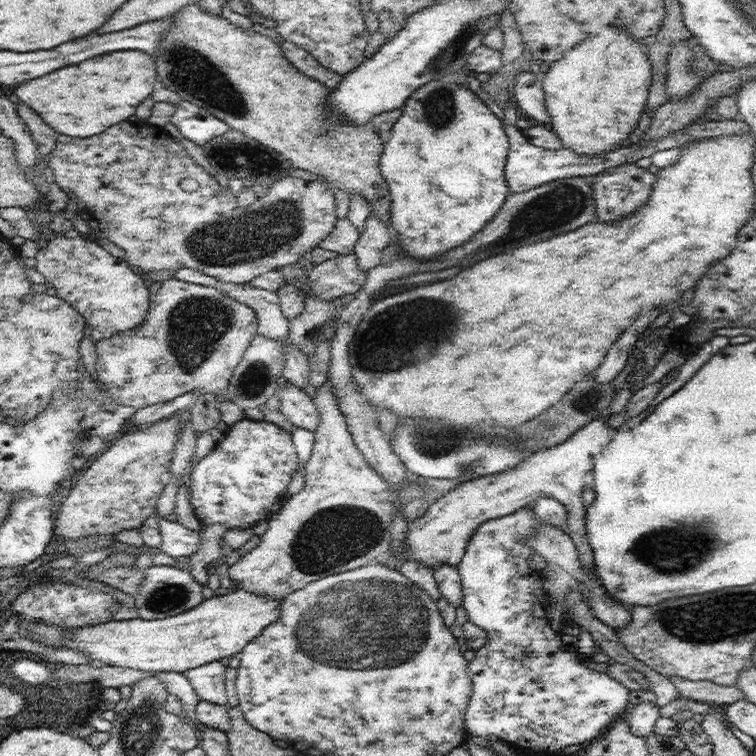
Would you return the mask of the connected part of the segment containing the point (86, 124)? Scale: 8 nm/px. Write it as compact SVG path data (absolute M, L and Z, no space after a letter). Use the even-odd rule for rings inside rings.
M118 50L118 52L102 54L98 58L90 58L86 62L76 64L76 66L60 68L52 74L38 78L38 80L24 82L18 86L15 94L22 102L26 102L32 110L36 110L60 134L88 138L94 134L100 134L102 130L110 128L112 124L128 120L136 112L136 108L151 96L157 85L156 63L151 55L139 50Z

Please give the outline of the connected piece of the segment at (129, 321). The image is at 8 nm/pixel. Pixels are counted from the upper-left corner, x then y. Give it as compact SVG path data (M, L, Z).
M58 234L56 238L52 238L52 240L47 240L47 242L47 247L45 247L44 249L39 248L37 250L37 254L35 256L35 268L45 276L45 282L50 282L50 284L52 284L52 288L55 288L57 292L57 297L62 300L65 300L68 304L70 304L70 306L73 306L85 318L85 322L91 326L92 336L90 338L93 342L96 342L97 340L102 340L103 338L109 338L110 336L114 336L117 332L136 328L143 323L143 320L146 320L146 315L148 314L150 306L149 286L145 284L144 280L140 277L140 275L135 274L130 269L130 265L128 264L128 262L126 262L125 258L114 257L112 254L108 253L105 244L99 243L88 236L67 238L64 237L64 235L62 236L62 234Z

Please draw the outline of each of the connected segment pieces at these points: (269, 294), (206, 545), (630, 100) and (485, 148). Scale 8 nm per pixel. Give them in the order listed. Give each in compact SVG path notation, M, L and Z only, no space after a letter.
M190 268L177 270L175 277L178 280L184 280L184 282L217 288L224 294L246 303L250 308L254 309L259 320L257 332L262 336L266 336L266 338L280 341L287 336L287 332L290 332L290 320L284 316L280 308L277 291L253 287L250 283L243 286L240 282L222 282L217 278L202 274L199 270Z
M217 522L216 524L203 523L200 548L191 554L186 560L189 562L192 576L203 586L206 586L212 568L221 558L221 540L223 534L228 530L227 526Z
M606 26L600 34L590 37L590 40L581 40L572 50L567 51L558 60L555 60L549 66L549 71L543 77L543 93L545 96L545 105L550 115L550 129L554 131L561 140L561 146L566 149L571 149L580 156L600 156L610 153L625 145L625 140L631 137L632 131L639 125L641 116L647 105L647 96L649 88L652 84L652 65L647 53L647 46L642 45L642 38L633 38L626 31L624 26Z
M441 79L427 82L410 94L402 109L391 135L383 143L379 169L394 200L391 225L398 230L394 239L404 244L402 248L406 255L432 260L446 250L468 242L502 208L509 194L505 179L509 138L501 118L462 83Z

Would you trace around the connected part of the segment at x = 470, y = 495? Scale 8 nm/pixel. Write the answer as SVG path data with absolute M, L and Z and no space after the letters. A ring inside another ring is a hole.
M603 414L571 434L570 438L562 441L562 444L526 454L523 461L513 469L479 476L454 487L434 502L422 518L409 522L403 548L400 548L400 551L391 549L391 556L384 564L399 570L399 566L408 559L414 559L431 569L442 563L457 567L464 556L470 537L484 521L512 514L529 502L536 502L539 497L550 497L561 502L569 512L568 534L578 549L583 569L594 573L592 566L595 560L585 527L587 508L583 503L582 491L589 484L595 458L610 444L617 433L616 429L608 426L608 419L610 414Z

